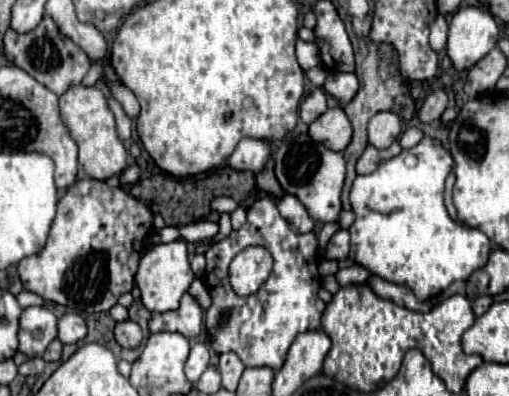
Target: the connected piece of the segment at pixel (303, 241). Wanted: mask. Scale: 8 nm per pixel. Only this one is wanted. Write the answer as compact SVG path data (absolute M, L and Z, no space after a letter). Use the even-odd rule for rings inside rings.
M269 196L257 198L251 204L247 210L247 222L239 230L233 230L225 240L207 248L205 284L213 298L213 304L207 310L207 328L215 336L211 346L217 354L235 352L245 366L267 366L277 372L281 370L295 336L321 328L325 302L317 294L321 280L317 272L315 248L317 236L313 232L297 236L285 218L281 218L275 202ZM247 246L263 246L273 256L273 270L267 282L255 294L237 296L229 286L227 268L231 258Z

